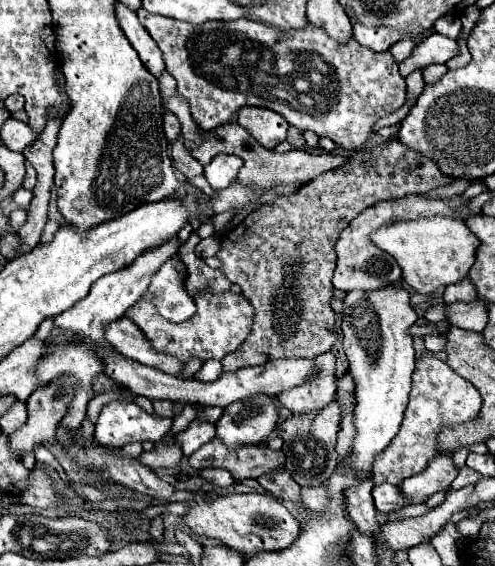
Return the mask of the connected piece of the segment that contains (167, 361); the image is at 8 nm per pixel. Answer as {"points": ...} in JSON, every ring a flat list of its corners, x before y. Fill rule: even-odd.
{"points":[[122,316,122,320,114,320,104,328,104,338,110,346,114,346,124,356,142,362,146,366,158,368,166,374,178,376,184,370,184,364,174,360,170,354,158,354,142,336,138,326,130,322,130,318]]}

